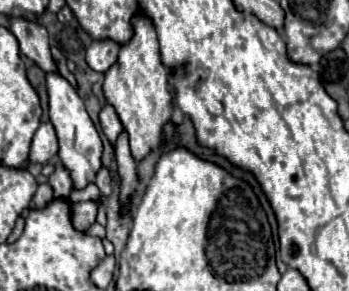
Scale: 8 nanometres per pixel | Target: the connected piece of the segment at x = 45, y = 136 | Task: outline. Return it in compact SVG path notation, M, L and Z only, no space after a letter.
M42 123L32 139L30 147L30 163L48 163L58 155L58 139L52 123Z

